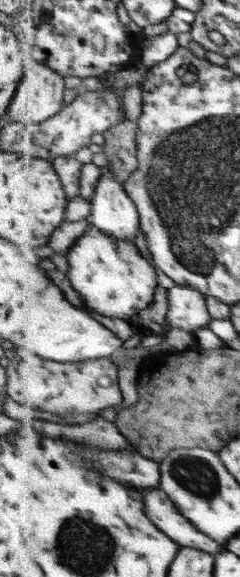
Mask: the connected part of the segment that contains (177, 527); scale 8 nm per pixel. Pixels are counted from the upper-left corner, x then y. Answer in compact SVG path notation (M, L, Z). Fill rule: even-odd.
M159 488L138 489L145 496L147 502L147 515L164 531L168 536L175 539L182 546L208 550L210 554L218 556L224 552L224 546L220 542L214 542L214 538L208 538L198 526L193 523L172 500L172 497Z

